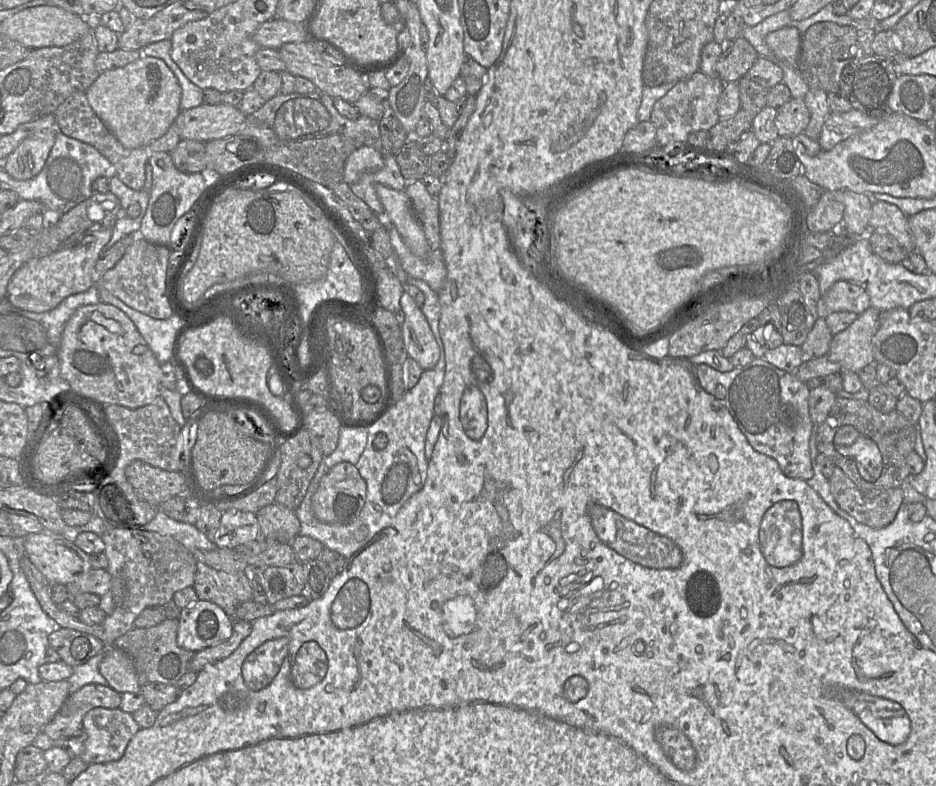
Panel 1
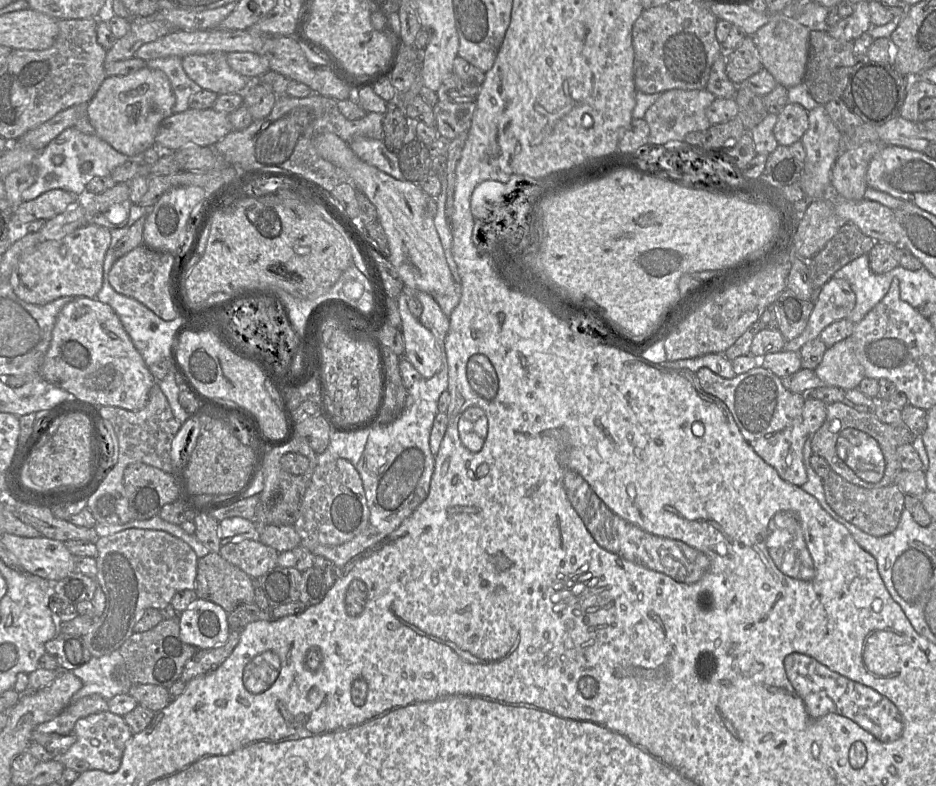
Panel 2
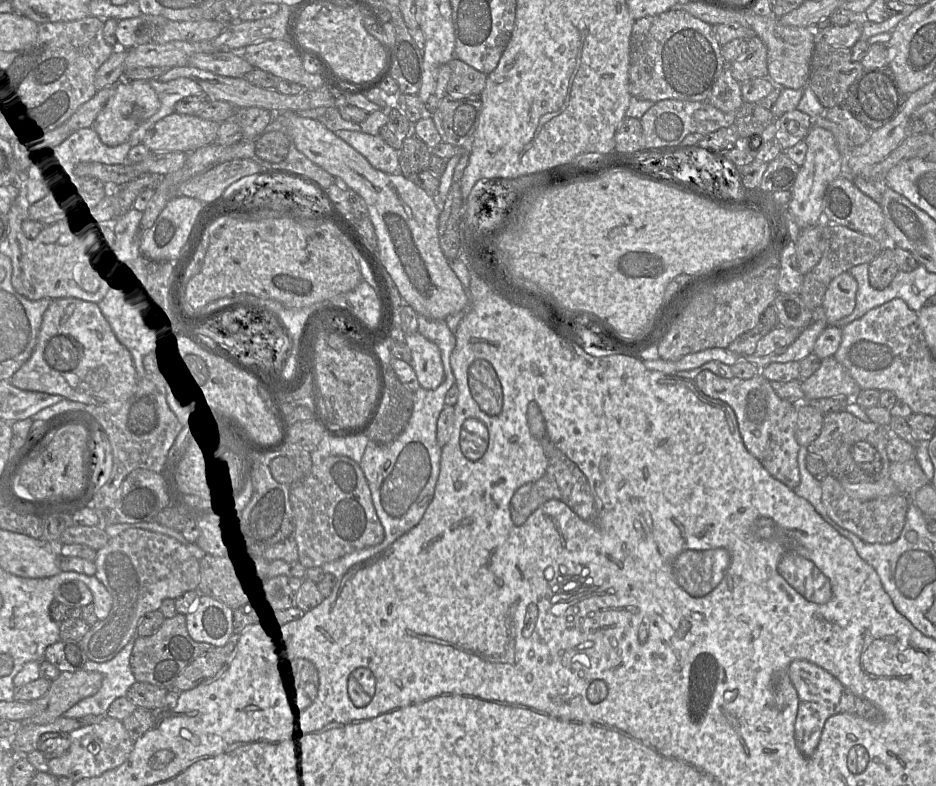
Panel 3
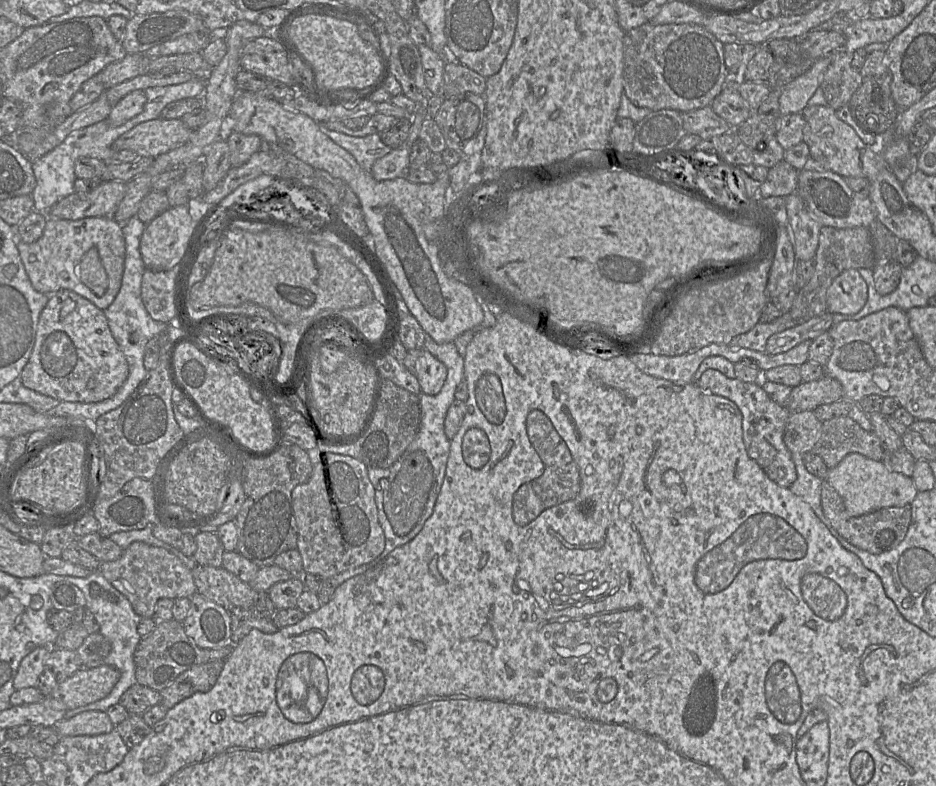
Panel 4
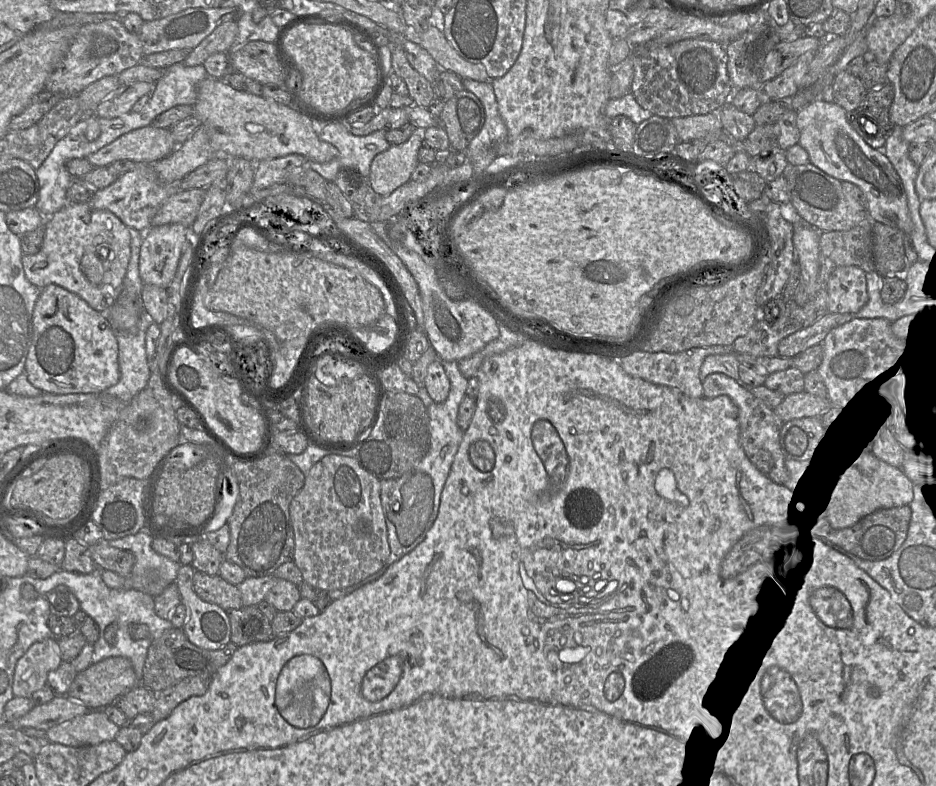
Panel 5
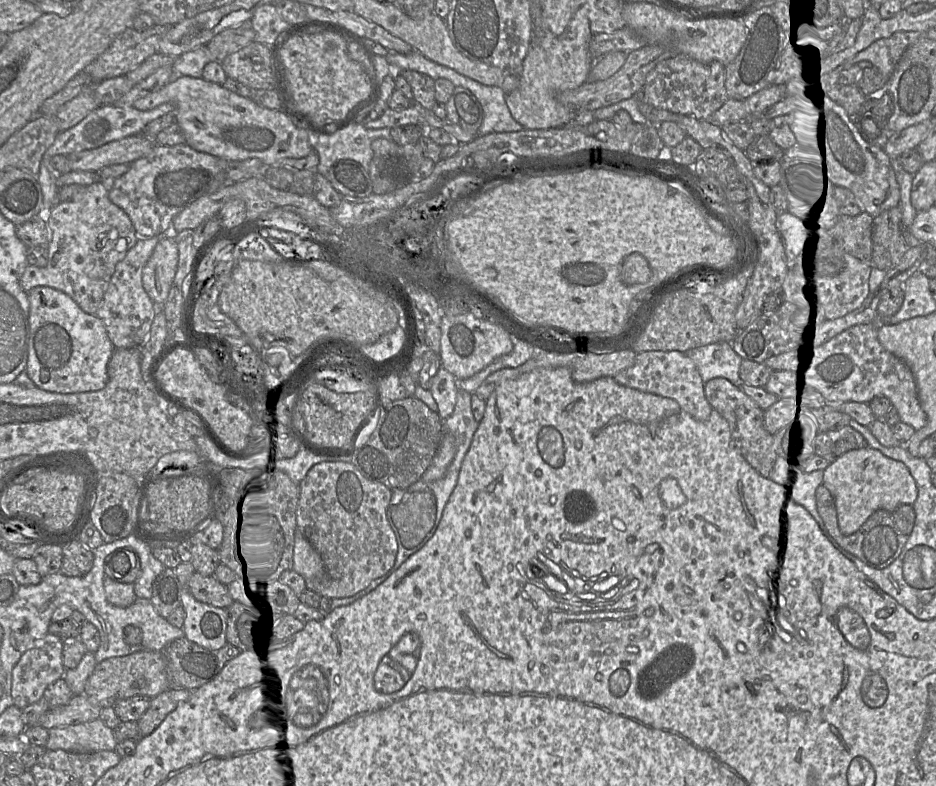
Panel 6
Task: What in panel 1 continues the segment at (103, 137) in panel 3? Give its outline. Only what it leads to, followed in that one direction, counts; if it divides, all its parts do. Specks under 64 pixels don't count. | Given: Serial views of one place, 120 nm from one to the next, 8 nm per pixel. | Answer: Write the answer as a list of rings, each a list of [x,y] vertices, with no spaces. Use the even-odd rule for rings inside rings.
[[[141,54],[136,61],[124,67],[103,71],[86,91],[88,102],[109,131],[126,148],[146,146],[162,137],[181,112],[182,89],[171,69],[160,58]]]

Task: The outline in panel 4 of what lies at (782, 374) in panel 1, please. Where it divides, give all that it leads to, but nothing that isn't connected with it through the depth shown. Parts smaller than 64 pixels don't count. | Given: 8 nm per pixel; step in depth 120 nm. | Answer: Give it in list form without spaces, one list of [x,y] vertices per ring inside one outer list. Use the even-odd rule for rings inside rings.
[[[707,369],[697,385],[707,393],[720,395],[733,401],[742,413],[742,431],[746,451],[767,476],[782,487],[789,487],[797,478],[792,454],[784,443],[784,431],[790,410],[773,401],[759,383],[728,378],[719,370]]]

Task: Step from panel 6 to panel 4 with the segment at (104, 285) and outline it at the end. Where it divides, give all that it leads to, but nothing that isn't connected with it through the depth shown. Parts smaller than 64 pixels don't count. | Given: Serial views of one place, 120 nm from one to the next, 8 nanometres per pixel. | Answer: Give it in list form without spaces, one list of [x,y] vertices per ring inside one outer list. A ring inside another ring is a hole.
[[[47,217],[38,240],[33,243],[17,240],[16,244],[22,265],[33,288],[43,294],[68,289],[88,299],[99,309],[107,309],[117,296],[122,283],[126,252],[122,224],[112,217],[88,217],[79,220]],[[91,248],[97,248],[108,277],[108,288],[102,297],[96,296],[78,277],[80,261]]]

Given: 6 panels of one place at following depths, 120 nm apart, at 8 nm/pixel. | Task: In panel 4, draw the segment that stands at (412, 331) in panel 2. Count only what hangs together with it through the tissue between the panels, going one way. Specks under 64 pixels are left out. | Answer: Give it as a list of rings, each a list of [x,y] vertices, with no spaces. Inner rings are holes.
[[[422,348],[416,364],[416,377],[421,391],[428,395],[438,394],[447,378],[447,368],[427,349]]]

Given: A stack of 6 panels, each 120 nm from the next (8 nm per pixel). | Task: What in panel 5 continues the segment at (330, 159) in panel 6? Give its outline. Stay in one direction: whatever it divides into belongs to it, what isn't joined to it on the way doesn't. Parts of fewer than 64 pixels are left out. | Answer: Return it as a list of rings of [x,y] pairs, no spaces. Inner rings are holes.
[[[343,123],[317,127],[319,138],[335,146],[338,156],[327,163],[307,160],[307,167],[327,182],[333,182],[341,168],[356,168],[361,175],[369,177],[374,157],[391,146],[385,138],[385,132],[378,130],[366,136],[355,136]]]

